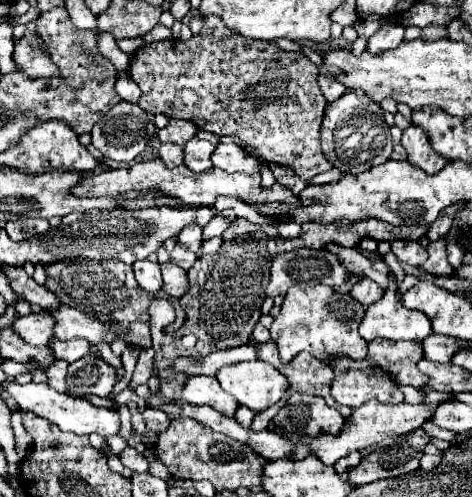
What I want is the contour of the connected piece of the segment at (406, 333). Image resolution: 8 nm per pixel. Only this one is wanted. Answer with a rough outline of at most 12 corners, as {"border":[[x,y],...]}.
{"border":[[396,280],[368,306],[360,322],[366,342],[376,338],[424,340],[430,318],[406,310]]}

